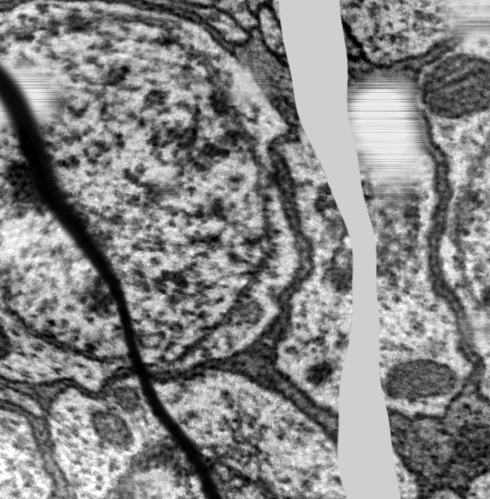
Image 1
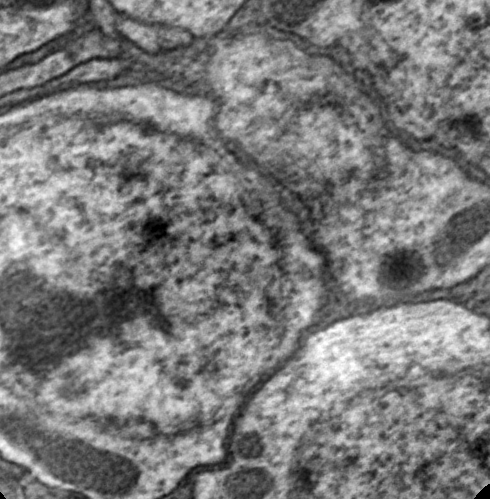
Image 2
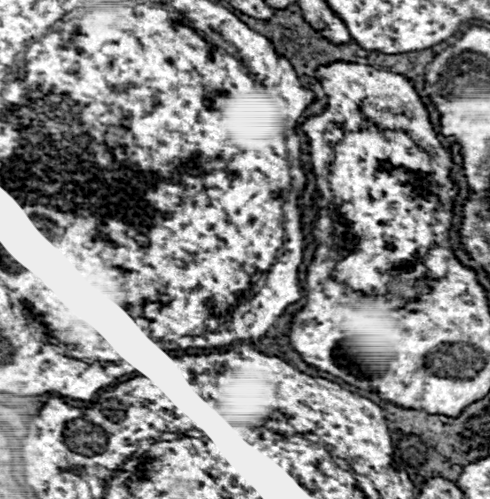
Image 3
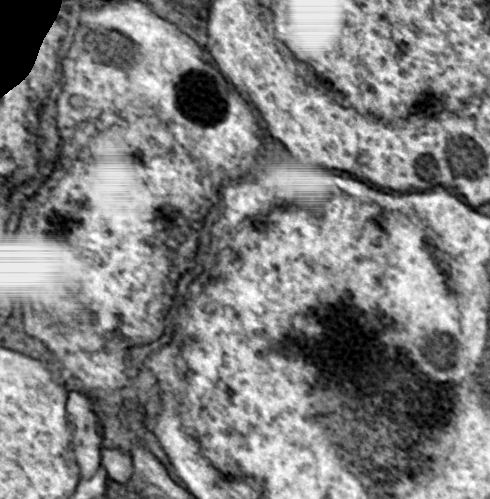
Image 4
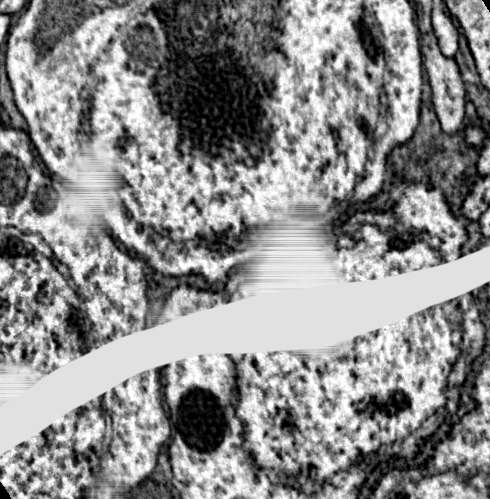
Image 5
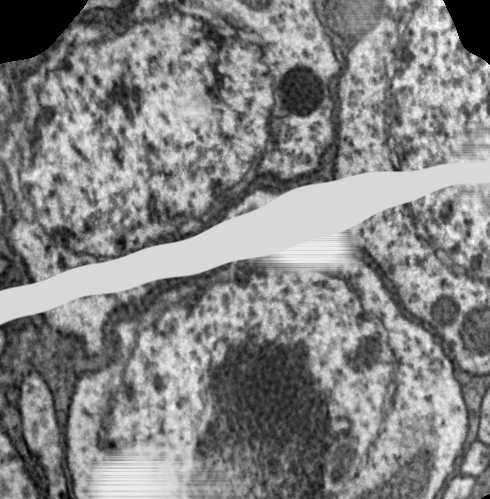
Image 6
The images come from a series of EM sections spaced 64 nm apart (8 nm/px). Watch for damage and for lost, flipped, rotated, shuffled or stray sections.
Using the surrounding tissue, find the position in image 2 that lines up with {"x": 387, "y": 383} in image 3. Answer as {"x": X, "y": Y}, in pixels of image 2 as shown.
{"x": 438, "y": 276}

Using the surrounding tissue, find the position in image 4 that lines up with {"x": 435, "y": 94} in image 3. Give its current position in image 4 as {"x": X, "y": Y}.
{"x": 15, "y": 305}

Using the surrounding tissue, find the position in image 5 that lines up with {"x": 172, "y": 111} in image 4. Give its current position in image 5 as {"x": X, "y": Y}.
{"x": 235, "y": 431}

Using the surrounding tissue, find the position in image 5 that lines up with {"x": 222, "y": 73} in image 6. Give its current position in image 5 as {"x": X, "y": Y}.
{"x": 282, "y": 440}

